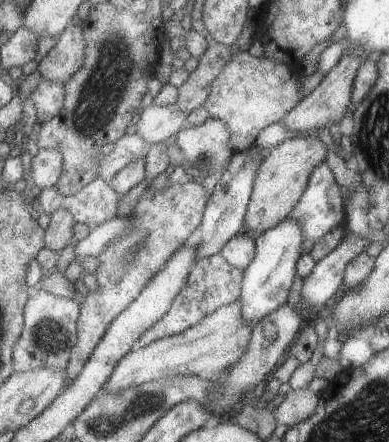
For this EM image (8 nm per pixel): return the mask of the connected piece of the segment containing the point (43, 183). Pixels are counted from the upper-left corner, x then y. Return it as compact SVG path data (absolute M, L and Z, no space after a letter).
M54 147L39 149L31 158L31 177L36 193L52 188L62 172L62 161L61 152Z

